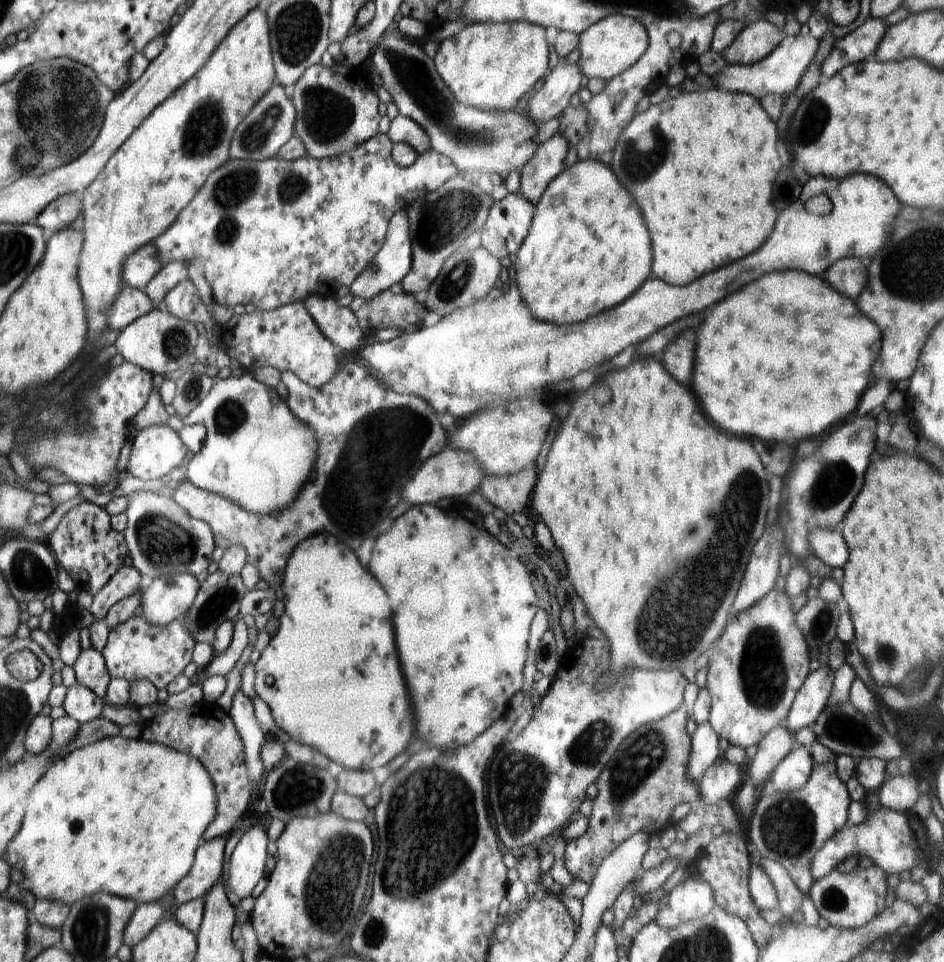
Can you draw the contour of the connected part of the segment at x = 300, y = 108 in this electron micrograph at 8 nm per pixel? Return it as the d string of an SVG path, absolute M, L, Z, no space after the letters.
M336 62L329 68L315 64L308 68L295 84L291 100L297 111L295 133L303 142L308 156L314 159L342 156L378 133L378 122L381 117L378 112L380 100L375 93L372 79L368 74L364 74L361 67L347 67Z

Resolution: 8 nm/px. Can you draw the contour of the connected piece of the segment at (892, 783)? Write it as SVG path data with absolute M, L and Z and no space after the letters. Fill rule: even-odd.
M904 773L900 776L888 777L876 792L879 794L881 806L897 813L908 813L913 810L924 786L917 777Z

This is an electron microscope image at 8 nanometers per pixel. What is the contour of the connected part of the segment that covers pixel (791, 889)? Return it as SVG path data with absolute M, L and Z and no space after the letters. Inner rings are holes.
M761 858L759 863L774 885L783 916L792 917L796 910L803 910L803 896L786 868L770 859Z

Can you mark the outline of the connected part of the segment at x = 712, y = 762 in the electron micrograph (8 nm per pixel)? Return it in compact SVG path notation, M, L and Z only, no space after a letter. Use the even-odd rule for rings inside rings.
M709 721L697 726L691 737L691 755L687 764L687 779L691 783L698 783L702 775L714 767L722 758L718 742L720 742L720 737L713 731Z

